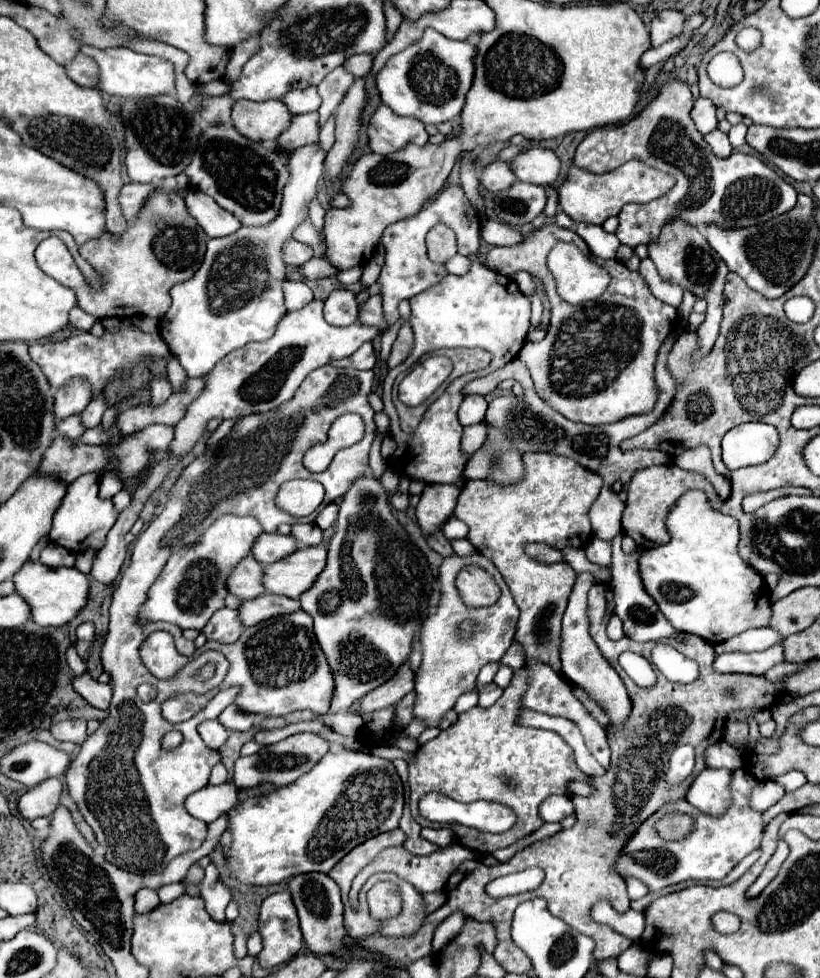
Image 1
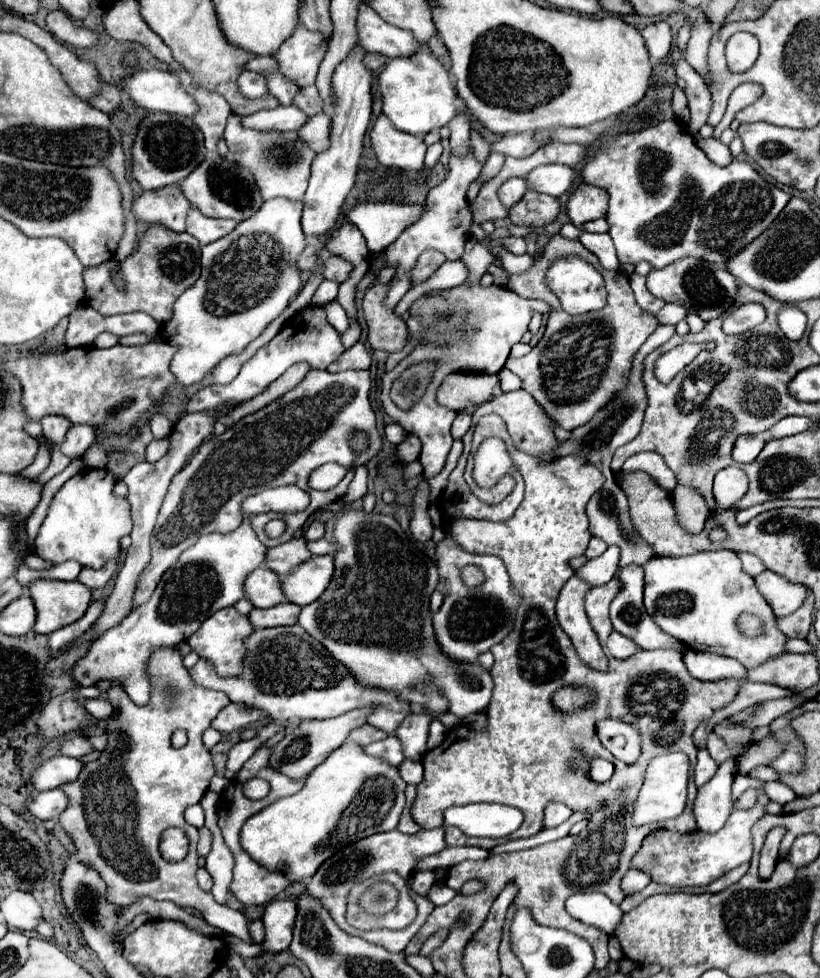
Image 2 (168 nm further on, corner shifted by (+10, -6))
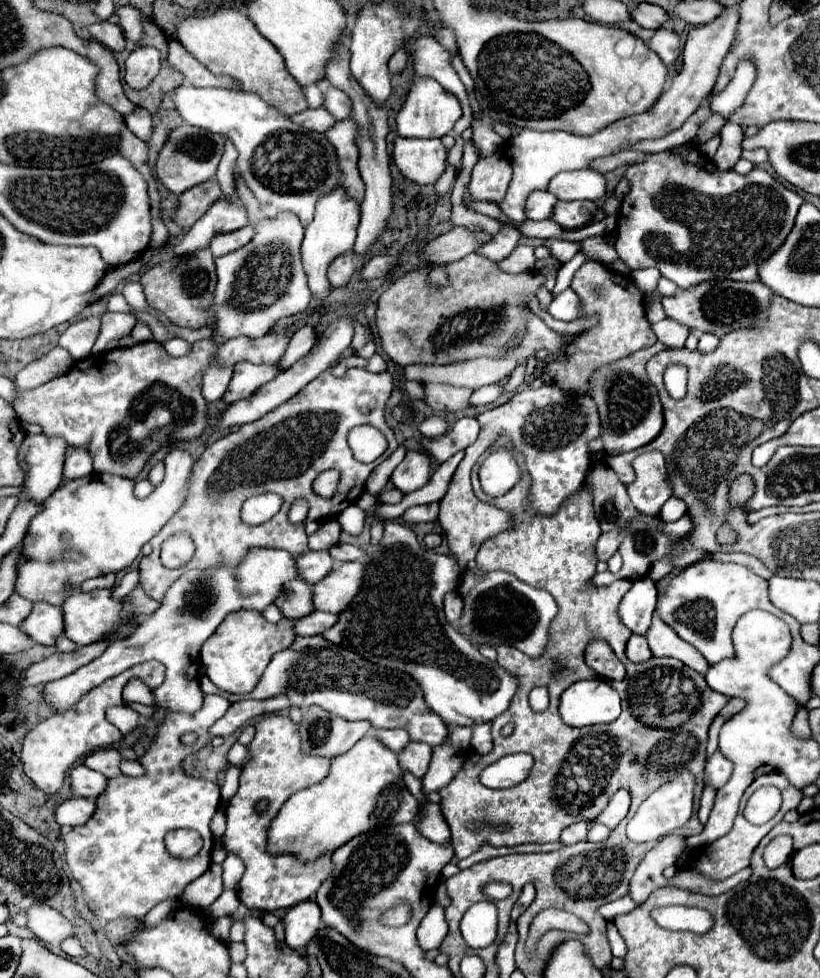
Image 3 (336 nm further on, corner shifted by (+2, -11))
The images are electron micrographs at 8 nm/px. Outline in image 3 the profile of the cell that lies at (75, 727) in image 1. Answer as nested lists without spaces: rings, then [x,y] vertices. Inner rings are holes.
[[[104,749],[104,751],[90,753],[84,759],[84,765],[90,767],[90,769],[96,769],[100,773],[104,773],[110,779],[110,777],[116,777],[116,775],[122,775],[120,761],[122,761],[120,751],[116,751],[116,749]]]

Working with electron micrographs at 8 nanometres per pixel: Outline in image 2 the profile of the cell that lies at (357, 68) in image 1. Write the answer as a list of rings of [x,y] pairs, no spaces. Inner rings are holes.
[[[366,54],[364,56],[364,66],[372,72],[380,70],[384,64],[386,64],[386,56],[380,56],[380,54]]]

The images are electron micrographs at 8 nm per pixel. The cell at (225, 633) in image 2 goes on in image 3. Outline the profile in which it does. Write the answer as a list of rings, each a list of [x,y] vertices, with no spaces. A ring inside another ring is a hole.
[[[234,611],[222,621],[222,625],[206,639],[200,659],[206,667],[206,675],[216,687],[228,693],[250,693],[260,681],[270,659],[284,649],[290,649],[296,641],[294,621],[282,619],[282,623],[268,623],[260,611]]]

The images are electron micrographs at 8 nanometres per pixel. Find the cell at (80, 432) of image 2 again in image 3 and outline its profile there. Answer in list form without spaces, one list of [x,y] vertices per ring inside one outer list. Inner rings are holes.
[[[82,449],[68,453],[64,461],[64,479],[80,479],[92,473],[92,459]]]

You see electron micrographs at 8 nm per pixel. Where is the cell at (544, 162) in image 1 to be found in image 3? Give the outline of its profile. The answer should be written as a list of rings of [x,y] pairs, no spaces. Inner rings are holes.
[[[582,169],[576,173],[560,173],[548,185],[548,191],[560,201],[590,199],[598,201],[606,195],[606,179],[594,169]]]

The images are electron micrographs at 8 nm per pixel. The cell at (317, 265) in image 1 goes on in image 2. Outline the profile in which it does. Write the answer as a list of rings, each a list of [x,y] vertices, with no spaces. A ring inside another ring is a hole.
[[[330,256],[330,258],[324,260],[324,272],[322,272],[322,276],[326,280],[344,282],[348,278],[350,270],[352,270],[352,266],[346,260],[340,260],[338,256]]]

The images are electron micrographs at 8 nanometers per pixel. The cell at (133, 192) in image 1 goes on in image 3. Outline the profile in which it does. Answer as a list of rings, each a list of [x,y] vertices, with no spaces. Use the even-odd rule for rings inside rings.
[[[206,181],[200,183],[180,195],[180,207],[176,211],[174,223],[178,223],[184,229],[190,229],[206,211],[210,205],[222,199],[222,189],[218,181]]]

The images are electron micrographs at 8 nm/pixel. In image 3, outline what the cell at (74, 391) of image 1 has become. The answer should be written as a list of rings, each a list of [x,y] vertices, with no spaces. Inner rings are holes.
[[[42,433],[26,435],[18,451],[18,461],[24,469],[24,491],[20,497],[34,503],[48,499],[62,483],[66,451],[68,447],[64,441],[48,441]]]

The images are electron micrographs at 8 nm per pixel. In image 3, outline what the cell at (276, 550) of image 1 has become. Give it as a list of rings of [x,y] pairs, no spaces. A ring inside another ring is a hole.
[[[308,551],[296,557],[296,563],[300,565],[300,577],[312,585],[322,581],[336,567],[336,561],[330,557],[328,551],[320,551],[320,553]]]

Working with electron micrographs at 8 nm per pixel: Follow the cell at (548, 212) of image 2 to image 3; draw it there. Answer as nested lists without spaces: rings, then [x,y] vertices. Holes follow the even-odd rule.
[[[558,201],[556,203],[556,221],[564,229],[578,229],[584,227],[594,219],[598,213],[598,203],[596,201]]]

